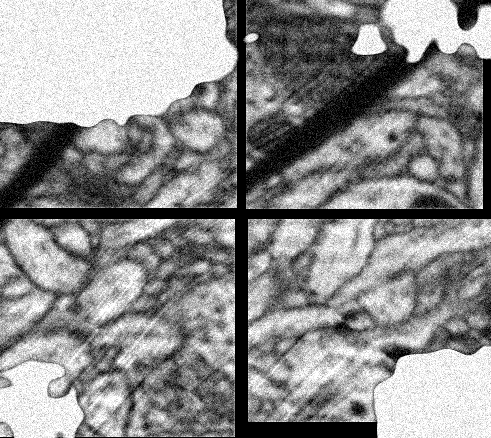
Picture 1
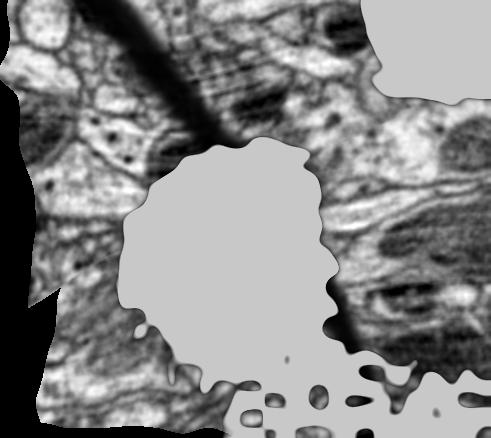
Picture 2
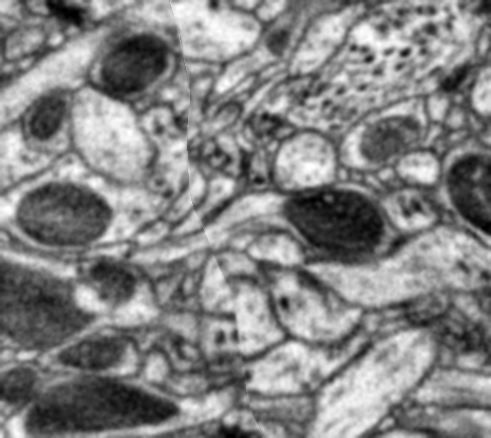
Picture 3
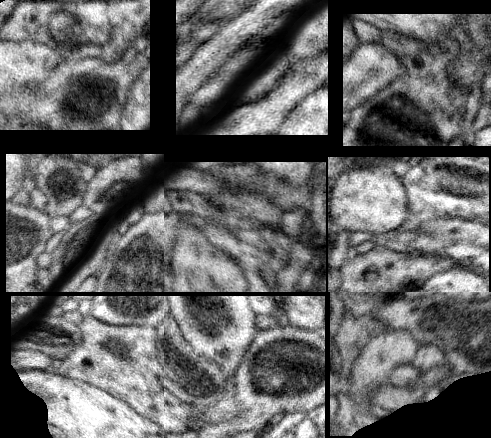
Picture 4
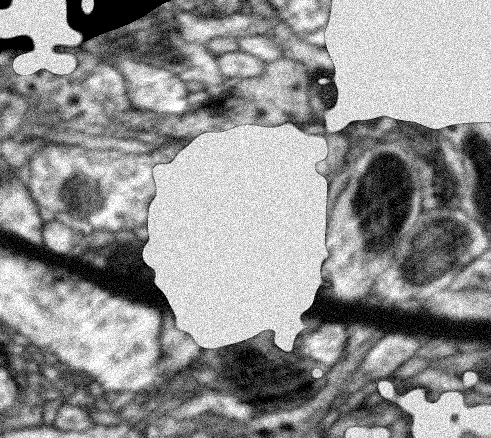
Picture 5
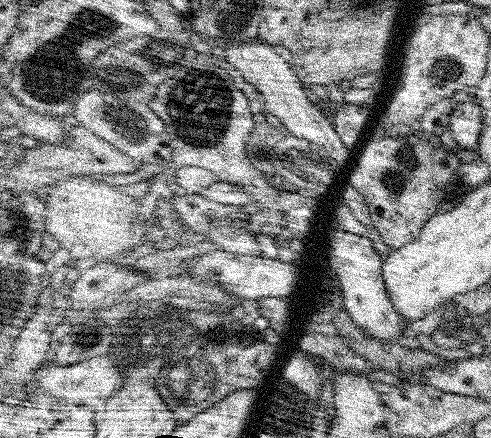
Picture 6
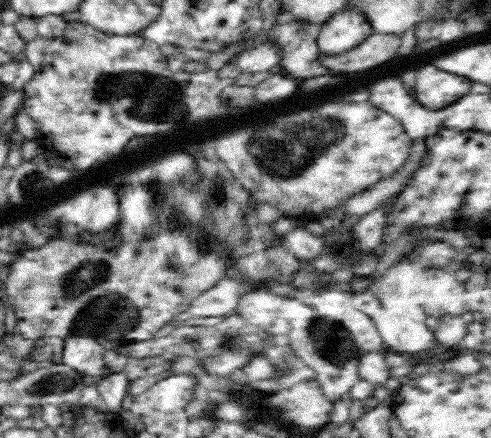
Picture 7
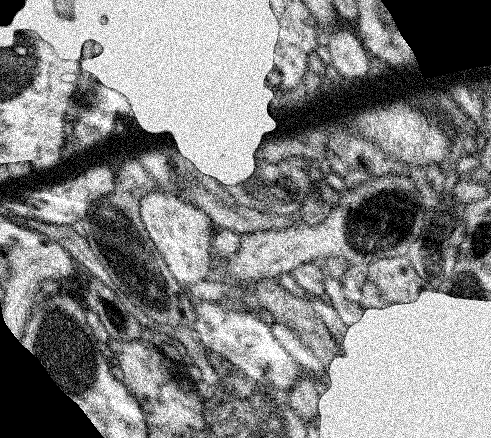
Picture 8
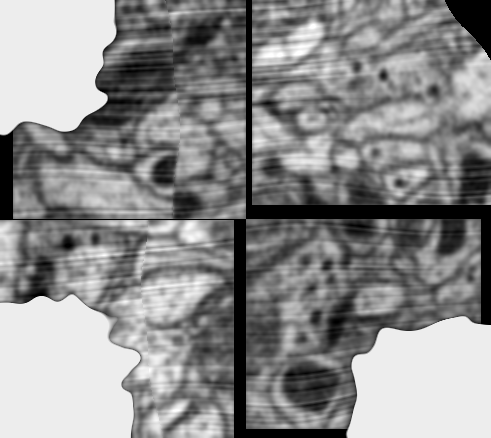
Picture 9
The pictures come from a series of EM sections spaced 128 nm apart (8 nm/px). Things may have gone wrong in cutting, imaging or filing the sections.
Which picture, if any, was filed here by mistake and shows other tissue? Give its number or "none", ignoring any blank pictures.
7

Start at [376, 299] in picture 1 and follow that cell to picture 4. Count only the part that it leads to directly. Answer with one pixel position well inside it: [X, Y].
[208, 303]

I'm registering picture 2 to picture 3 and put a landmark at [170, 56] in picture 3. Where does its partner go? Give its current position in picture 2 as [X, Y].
[312, 25]

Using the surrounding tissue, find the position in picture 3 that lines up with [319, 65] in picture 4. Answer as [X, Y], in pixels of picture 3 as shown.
[292, 280]

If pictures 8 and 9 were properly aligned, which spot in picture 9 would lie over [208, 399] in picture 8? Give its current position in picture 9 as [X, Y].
[237, 19]

